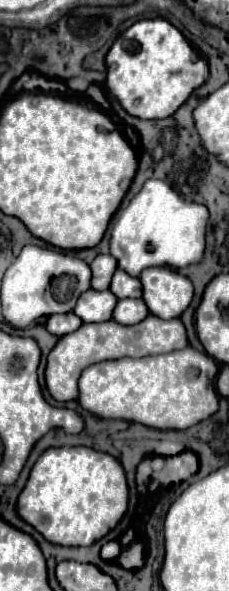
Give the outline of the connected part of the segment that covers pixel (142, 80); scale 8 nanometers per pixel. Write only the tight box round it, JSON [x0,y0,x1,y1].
[106,19,208,119]

